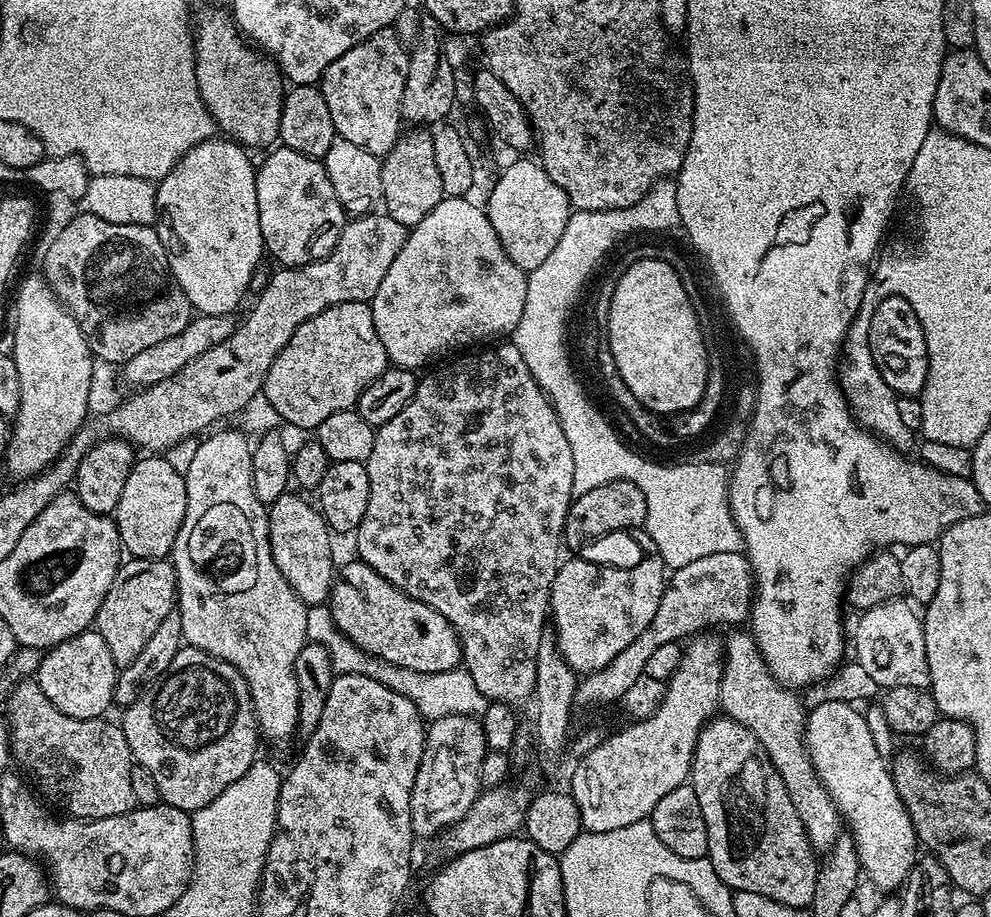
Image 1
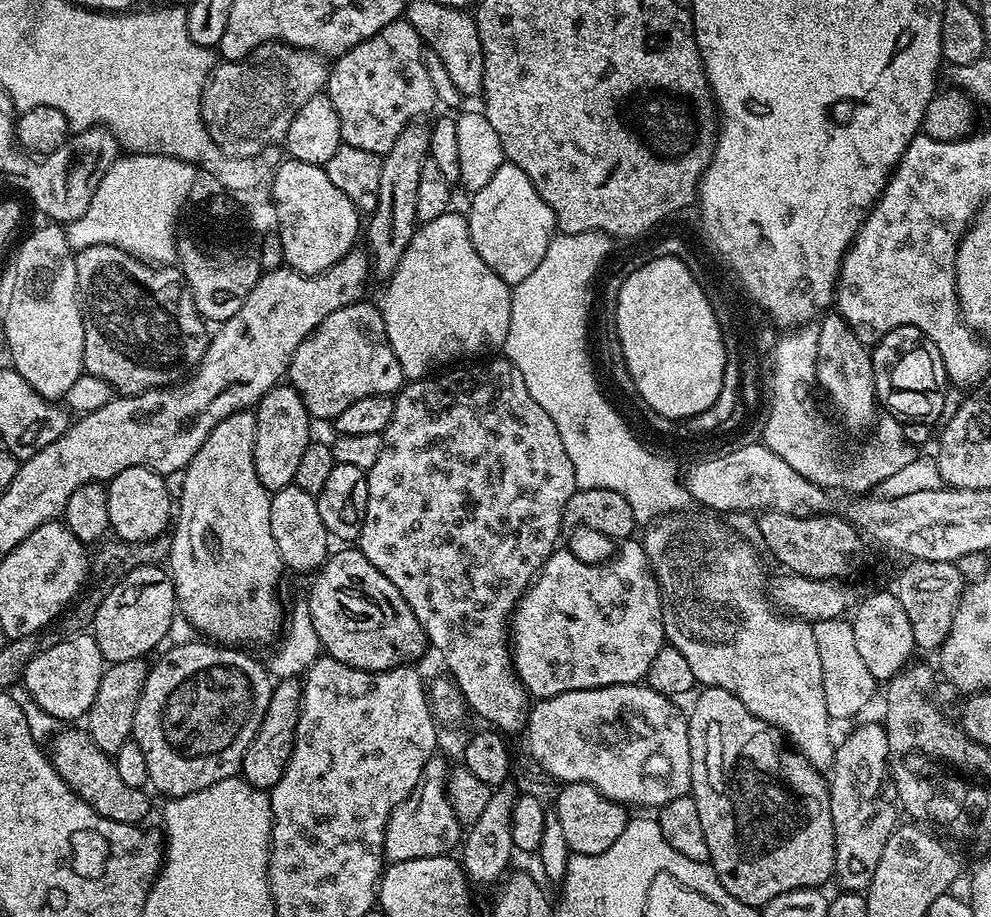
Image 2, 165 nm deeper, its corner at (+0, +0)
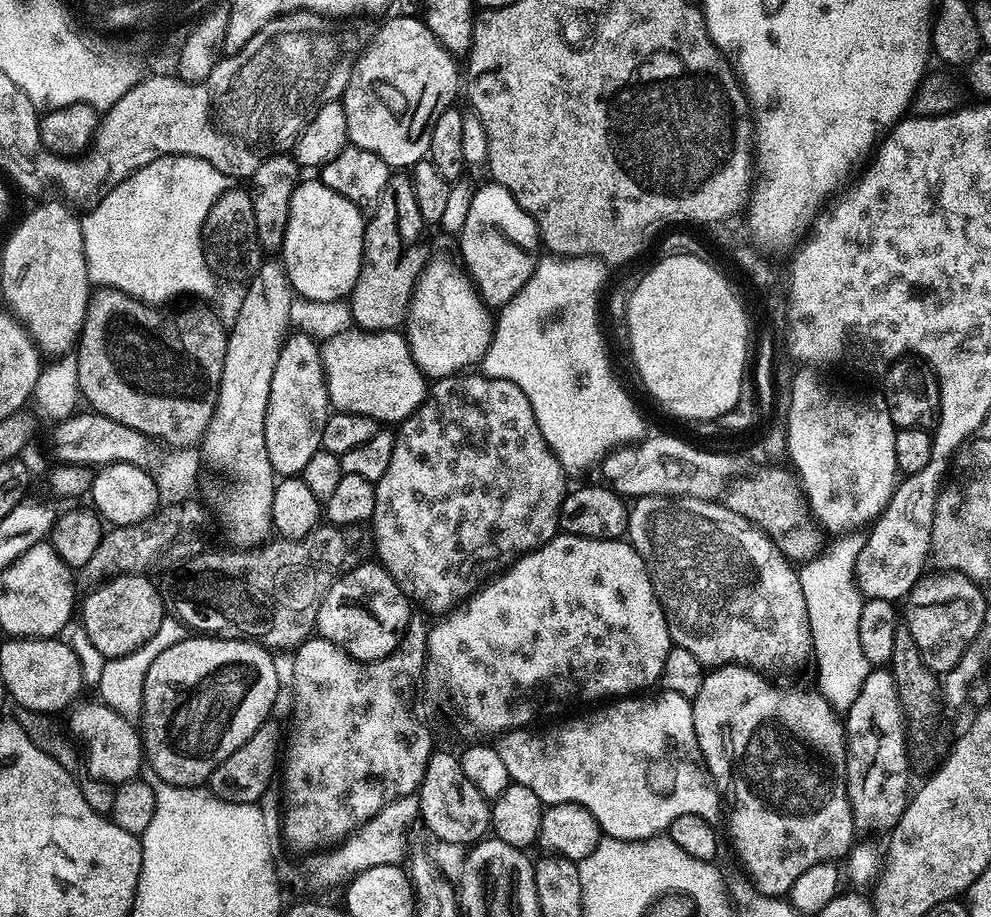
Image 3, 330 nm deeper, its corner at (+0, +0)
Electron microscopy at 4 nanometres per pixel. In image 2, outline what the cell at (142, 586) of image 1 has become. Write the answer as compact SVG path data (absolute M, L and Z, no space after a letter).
M154 564L138 566L127 569L114 590L102 598L102 606L98 606L96 615L90 620L90 635L98 642L98 650L102 650L109 665L130 659L143 660L147 652L155 653L155 648L164 644L170 622L177 614L176 588L171 575Z

